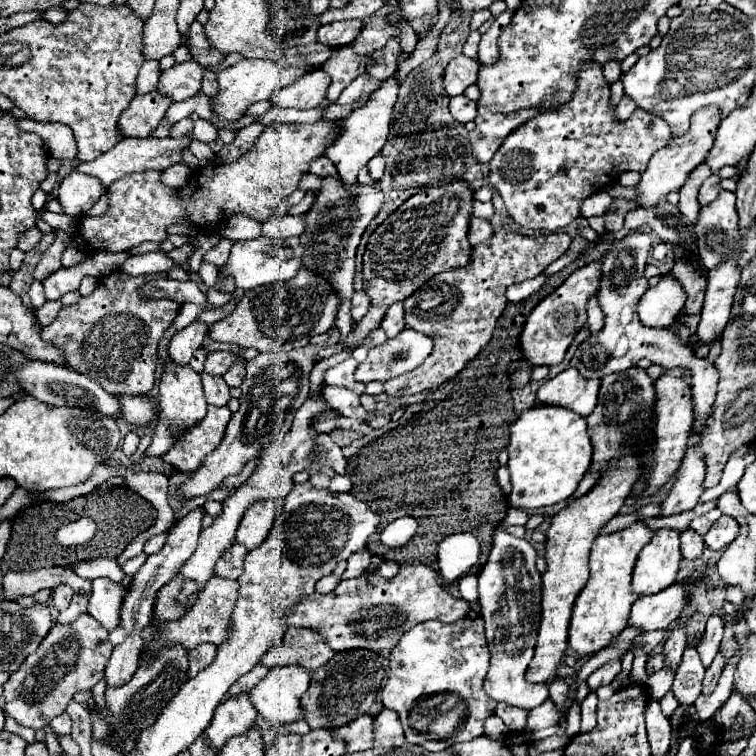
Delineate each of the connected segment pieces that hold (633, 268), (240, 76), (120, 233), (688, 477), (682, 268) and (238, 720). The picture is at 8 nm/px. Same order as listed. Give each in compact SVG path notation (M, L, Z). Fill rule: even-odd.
M630 231L626 237L614 243L614 249L602 263L600 287L596 293L598 305L604 313L604 327L598 333L592 333L584 343L580 343L570 359L570 365L580 371L586 379L602 379L616 371L626 371L634 367L642 357L648 357L652 363L662 367L688 367L692 371L692 399L694 399L694 425L700 431L704 427L704 419L710 413L710 405L714 403L718 371L706 359L698 359L690 345L680 343L680 339L670 329L650 329L644 327L638 319L636 305L642 295L648 291L648 279L644 277L644 265L648 251L652 247L652 239L646 233ZM700 395L700 397L698 397Z
M306 57L298 63L298 65L278 65L270 59L242 59L236 65L224 69L218 73L218 83L220 83L220 93L214 97L214 107L212 111L218 115L218 129L230 129L228 125L234 123L236 119L242 117L242 113L246 111L248 105L256 103L256 101L264 101L270 99L274 95L274 91L298 81L302 75L308 73L306 67Z
M318 121L314 125L302 123L272 123L260 133L252 149L232 163L208 165L199 168L196 179L186 183L186 187L168 189L162 183L162 171L142 171L132 173L110 185L108 213L100 217L84 215L78 221L78 237L90 251L130 251L144 241L162 243L166 239L166 229L178 223L194 223L206 231L214 231L232 215L246 215L258 223L272 217L276 201L288 197L304 173L308 173L308 163L324 153L328 143L336 133L332 121Z
M700 437L694 439L694 447L688 449L682 459L676 485L672 487L668 499L660 505L662 517L670 517L698 505L698 497L704 491L702 481L706 475L706 467L704 467L704 459L702 459L702 451L698 449L698 443L700 443Z
M676 263L672 267L672 275L676 279L680 279L684 291L686 291L686 305L684 305L684 313L686 315L698 315L704 303L704 291L706 291L706 277L698 271L694 271L692 267L684 265L684 263Z
M238 695L238 697L230 697L228 701L224 701L210 727L202 733L208 747L220 755L222 751L222 745L226 745L226 741L230 737L236 737L236 735L242 735L244 731L248 731L256 719L256 709L250 701L248 695Z

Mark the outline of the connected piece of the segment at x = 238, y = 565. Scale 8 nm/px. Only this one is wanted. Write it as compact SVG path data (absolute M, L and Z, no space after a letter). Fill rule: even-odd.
M232 545L230 549L226 549L226 553L222 553L220 561L216 563L216 575L226 579L238 579L242 575L242 563L246 553L248 551L240 545Z

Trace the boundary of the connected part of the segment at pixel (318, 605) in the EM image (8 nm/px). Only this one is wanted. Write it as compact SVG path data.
M378 557L370 559L370 567L354 579L342 579L336 589L328 595L306 595L294 609L286 615L288 627L310 627L318 631L334 651L346 649L370 649L382 651L392 649L398 639L410 627L438 619L444 623L454 623L464 619L470 605L464 599L452 597L438 585L438 573L426 565L402 565L398 575L384 579L374 567L378 567Z

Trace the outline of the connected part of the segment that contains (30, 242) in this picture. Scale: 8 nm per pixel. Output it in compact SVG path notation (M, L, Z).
M38 227L28 229L26 233L22 233L22 239L18 239L18 249L20 249L20 251L28 251L28 249L32 249L32 247L40 241L40 237L42 237L42 233L40 233Z

